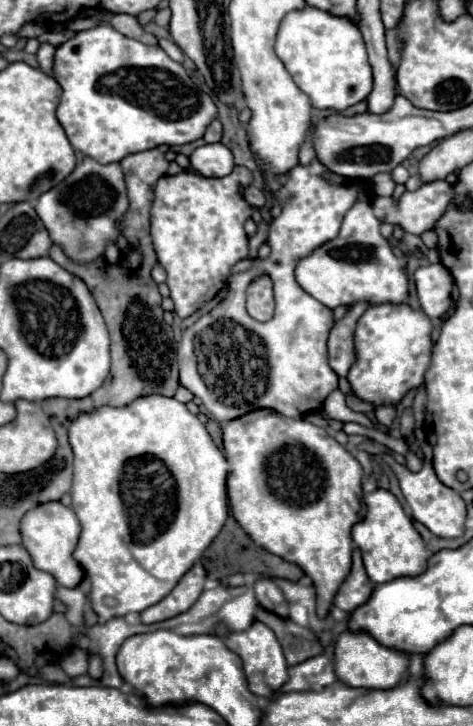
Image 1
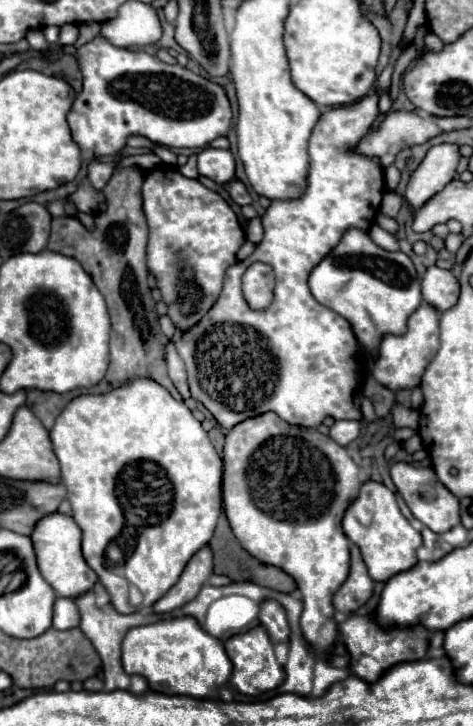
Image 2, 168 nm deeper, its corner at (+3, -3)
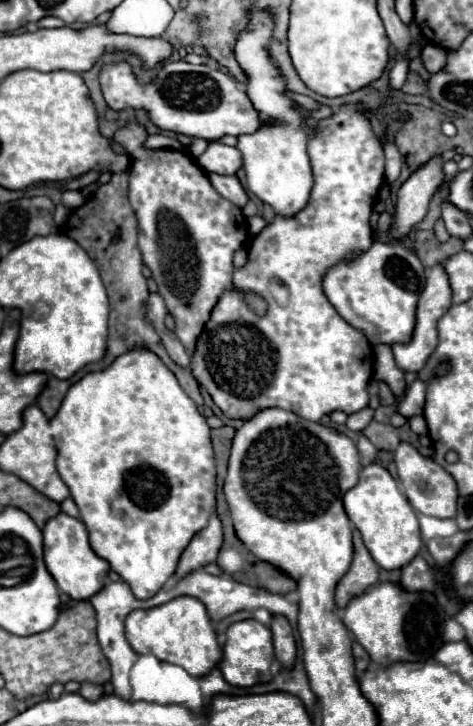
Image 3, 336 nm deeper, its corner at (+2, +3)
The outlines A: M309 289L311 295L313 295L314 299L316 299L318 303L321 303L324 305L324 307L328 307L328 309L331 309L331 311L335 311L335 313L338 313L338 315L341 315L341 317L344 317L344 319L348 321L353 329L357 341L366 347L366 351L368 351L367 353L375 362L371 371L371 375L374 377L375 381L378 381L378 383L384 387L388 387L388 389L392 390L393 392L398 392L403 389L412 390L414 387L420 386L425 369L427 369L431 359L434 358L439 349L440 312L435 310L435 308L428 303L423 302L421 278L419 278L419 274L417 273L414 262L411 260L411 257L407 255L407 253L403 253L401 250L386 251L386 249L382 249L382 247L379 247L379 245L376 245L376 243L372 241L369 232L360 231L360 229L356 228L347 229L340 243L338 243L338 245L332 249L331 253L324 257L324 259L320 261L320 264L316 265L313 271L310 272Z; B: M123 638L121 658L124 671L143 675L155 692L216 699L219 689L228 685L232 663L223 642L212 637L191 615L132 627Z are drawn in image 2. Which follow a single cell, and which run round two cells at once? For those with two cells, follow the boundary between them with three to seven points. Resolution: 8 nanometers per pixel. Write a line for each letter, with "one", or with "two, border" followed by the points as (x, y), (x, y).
A: two, border (422, 301), (407, 318), (404, 334), (386, 334), (381, 339), (375, 361)
B: one

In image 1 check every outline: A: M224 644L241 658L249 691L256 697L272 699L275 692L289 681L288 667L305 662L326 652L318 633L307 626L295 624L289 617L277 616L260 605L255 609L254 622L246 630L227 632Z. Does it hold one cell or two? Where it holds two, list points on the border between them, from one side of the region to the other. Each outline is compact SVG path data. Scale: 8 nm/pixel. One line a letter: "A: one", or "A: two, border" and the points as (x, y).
A: two, border (254, 621), (262, 621), (274, 633), (288, 666)

